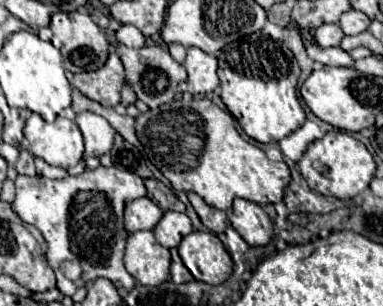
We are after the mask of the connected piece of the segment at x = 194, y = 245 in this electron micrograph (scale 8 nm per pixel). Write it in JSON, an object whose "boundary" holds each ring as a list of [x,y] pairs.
{"boundary":[[[192,232],[180,246],[178,254],[192,276],[206,284],[222,284],[230,278],[234,262],[220,238],[212,232]]]}

